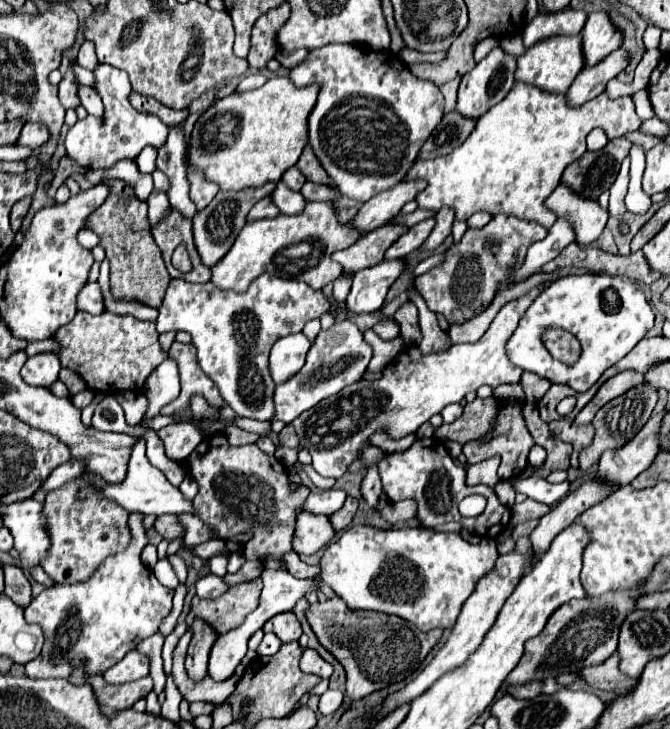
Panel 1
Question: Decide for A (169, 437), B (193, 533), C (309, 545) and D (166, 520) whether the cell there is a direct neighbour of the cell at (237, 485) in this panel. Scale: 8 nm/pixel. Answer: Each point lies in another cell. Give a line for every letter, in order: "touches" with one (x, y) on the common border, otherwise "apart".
A: touches (192, 450)
B: touches (205, 523)
C: touches (293, 531)
D: apart

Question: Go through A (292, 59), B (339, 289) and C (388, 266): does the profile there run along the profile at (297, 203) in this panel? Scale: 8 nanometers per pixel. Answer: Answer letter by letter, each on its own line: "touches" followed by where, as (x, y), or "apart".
A: apart
B: apart
C: apart

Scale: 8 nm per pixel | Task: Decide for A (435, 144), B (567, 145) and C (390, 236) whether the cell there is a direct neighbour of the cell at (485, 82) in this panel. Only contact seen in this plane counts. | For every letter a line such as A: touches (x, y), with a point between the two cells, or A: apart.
A: touches (464, 116)
B: touches (496, 103)
C: apart

